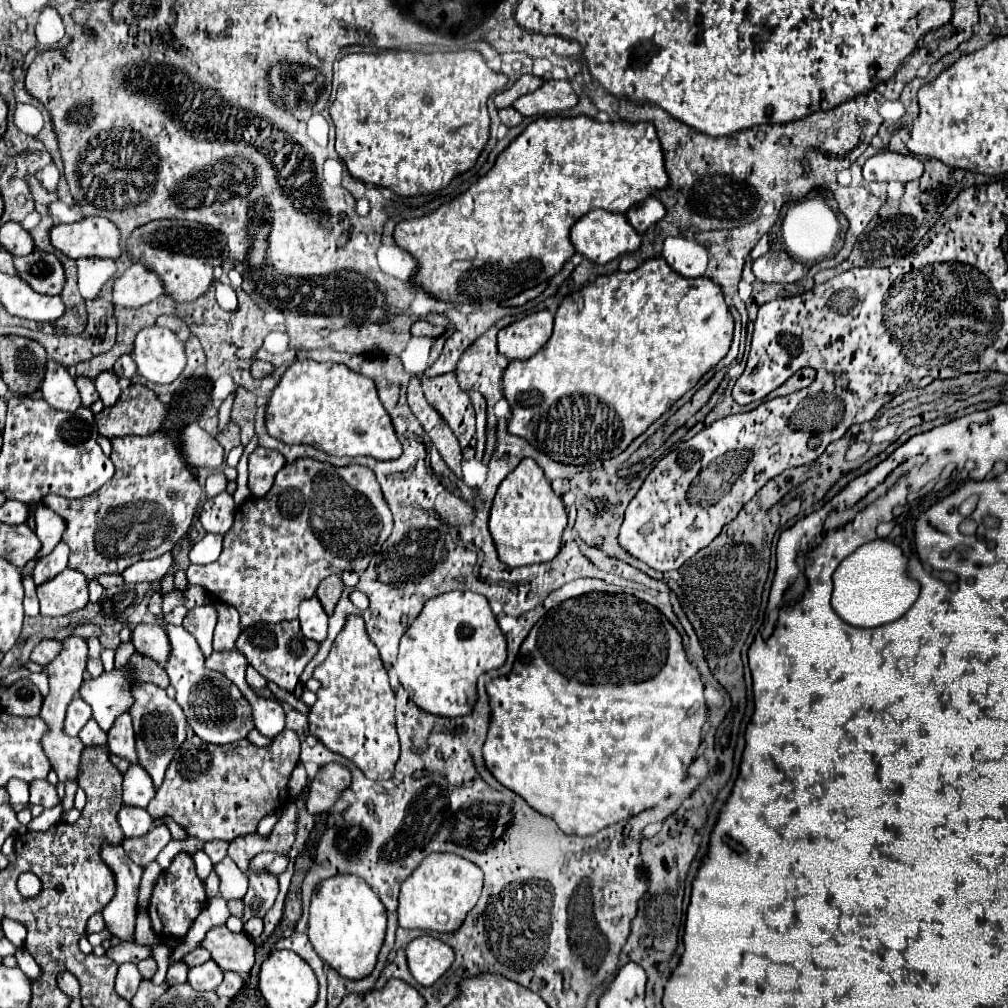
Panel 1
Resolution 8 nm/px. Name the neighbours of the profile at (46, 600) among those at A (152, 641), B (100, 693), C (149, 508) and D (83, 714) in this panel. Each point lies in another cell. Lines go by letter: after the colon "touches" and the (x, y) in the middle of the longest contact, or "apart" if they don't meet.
A: apart
B: apart
C: touches (80, 571)
D: apart

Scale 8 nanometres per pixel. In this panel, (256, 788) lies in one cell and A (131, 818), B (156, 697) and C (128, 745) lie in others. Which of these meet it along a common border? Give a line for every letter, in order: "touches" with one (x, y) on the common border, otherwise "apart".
A: touches (150, 814)
B: touches (170, 762)
C: apart

